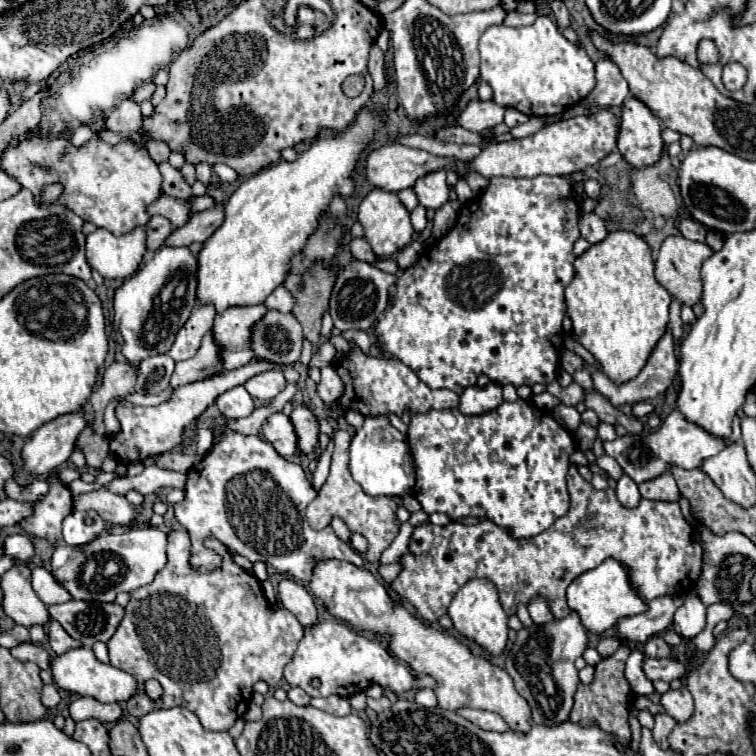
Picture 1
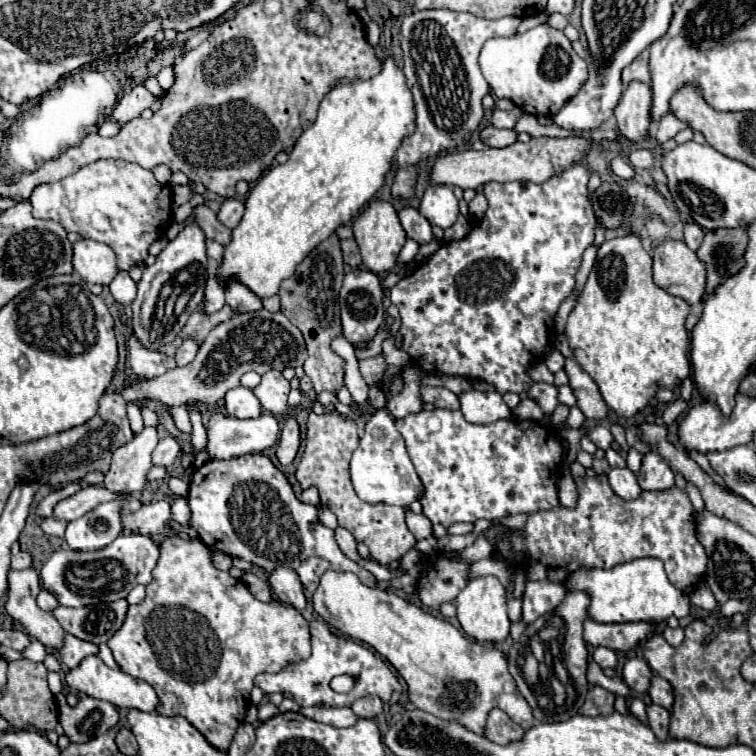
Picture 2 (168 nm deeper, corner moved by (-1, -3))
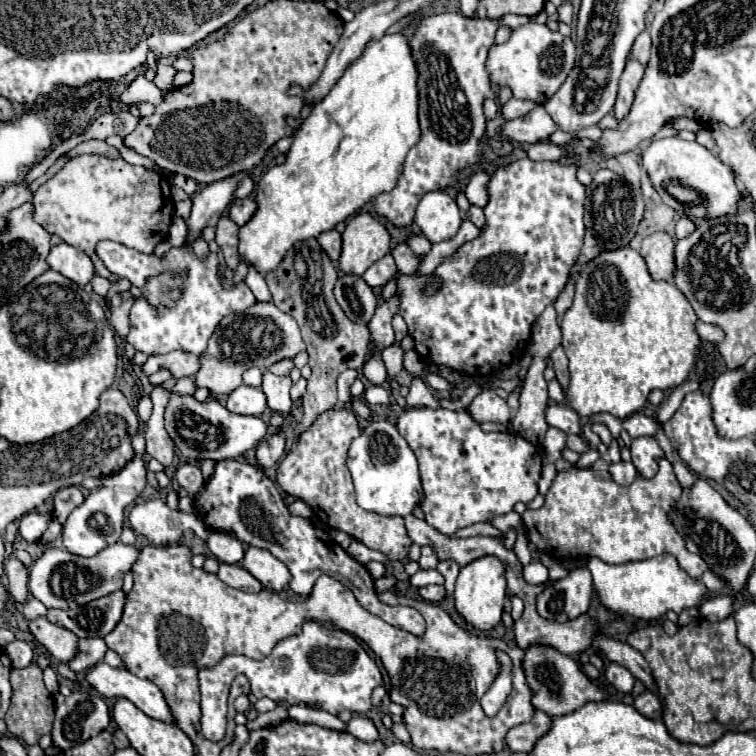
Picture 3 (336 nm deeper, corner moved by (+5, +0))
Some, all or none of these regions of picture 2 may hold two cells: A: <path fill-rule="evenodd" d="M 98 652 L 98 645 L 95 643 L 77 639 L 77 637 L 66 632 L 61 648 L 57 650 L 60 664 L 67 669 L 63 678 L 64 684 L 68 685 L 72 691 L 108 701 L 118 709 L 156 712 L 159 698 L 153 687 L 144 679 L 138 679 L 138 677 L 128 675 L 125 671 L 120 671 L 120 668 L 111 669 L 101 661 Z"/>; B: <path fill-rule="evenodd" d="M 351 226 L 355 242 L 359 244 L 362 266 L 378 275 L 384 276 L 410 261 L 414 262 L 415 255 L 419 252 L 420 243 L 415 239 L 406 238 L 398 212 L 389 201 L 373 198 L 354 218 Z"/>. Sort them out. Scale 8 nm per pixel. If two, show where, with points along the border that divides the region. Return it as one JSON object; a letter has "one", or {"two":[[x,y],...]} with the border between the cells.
{"A":{"two":[[97,654],[85,656],[75,666],[67,670]]},"B":{"two":[[408,239],[402,245],[397,255],[397,264],[399,266]]}}

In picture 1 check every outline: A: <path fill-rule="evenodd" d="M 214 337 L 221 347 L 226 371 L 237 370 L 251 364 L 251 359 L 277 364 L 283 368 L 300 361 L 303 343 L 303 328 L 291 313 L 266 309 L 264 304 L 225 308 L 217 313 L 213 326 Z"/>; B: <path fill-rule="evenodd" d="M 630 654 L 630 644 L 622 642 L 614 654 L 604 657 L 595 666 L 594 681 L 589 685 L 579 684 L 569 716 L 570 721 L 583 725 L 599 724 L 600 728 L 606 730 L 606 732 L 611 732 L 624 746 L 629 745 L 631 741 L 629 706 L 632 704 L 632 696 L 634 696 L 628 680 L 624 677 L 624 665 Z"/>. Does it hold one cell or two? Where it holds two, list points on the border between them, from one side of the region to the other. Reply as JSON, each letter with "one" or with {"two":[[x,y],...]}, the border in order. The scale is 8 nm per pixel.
{"A":{"two":[[267,309],[251,326],[249,346],[253,358]]},"B":"one"}

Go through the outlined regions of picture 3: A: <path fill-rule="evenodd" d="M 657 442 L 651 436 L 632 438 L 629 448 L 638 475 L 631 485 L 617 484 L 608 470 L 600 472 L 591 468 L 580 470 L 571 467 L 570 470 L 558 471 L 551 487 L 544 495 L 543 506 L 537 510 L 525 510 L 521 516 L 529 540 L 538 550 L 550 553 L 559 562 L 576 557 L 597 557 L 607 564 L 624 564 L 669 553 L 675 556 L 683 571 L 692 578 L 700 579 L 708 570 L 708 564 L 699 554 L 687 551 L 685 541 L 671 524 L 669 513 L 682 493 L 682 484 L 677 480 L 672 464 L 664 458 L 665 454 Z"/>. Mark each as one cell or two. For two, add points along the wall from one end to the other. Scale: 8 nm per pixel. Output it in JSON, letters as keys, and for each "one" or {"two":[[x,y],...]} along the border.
{"A":{"two":[[663,457],[658,462],[657,470],[651,477],[644,478],[638,475]]}}

